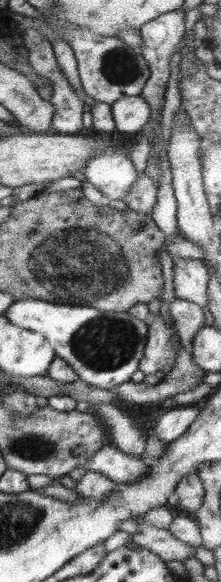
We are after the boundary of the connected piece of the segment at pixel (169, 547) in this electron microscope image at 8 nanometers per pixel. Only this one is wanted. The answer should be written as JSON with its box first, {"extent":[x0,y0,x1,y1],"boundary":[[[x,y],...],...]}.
{"extent":[130,514,194,561],"boundary":[[[138,514],[136,517],[132,517],[132,521],[138,524],[138,531],[130,537],[130,542],[146,548],[150,553],[156,554],[162,561],[172,559],[182,561],[186,557],[194,555],[194,548],[178,541],[167,529],[156,529],[152,525],[148,525],[143,517],[138,517]]]}

